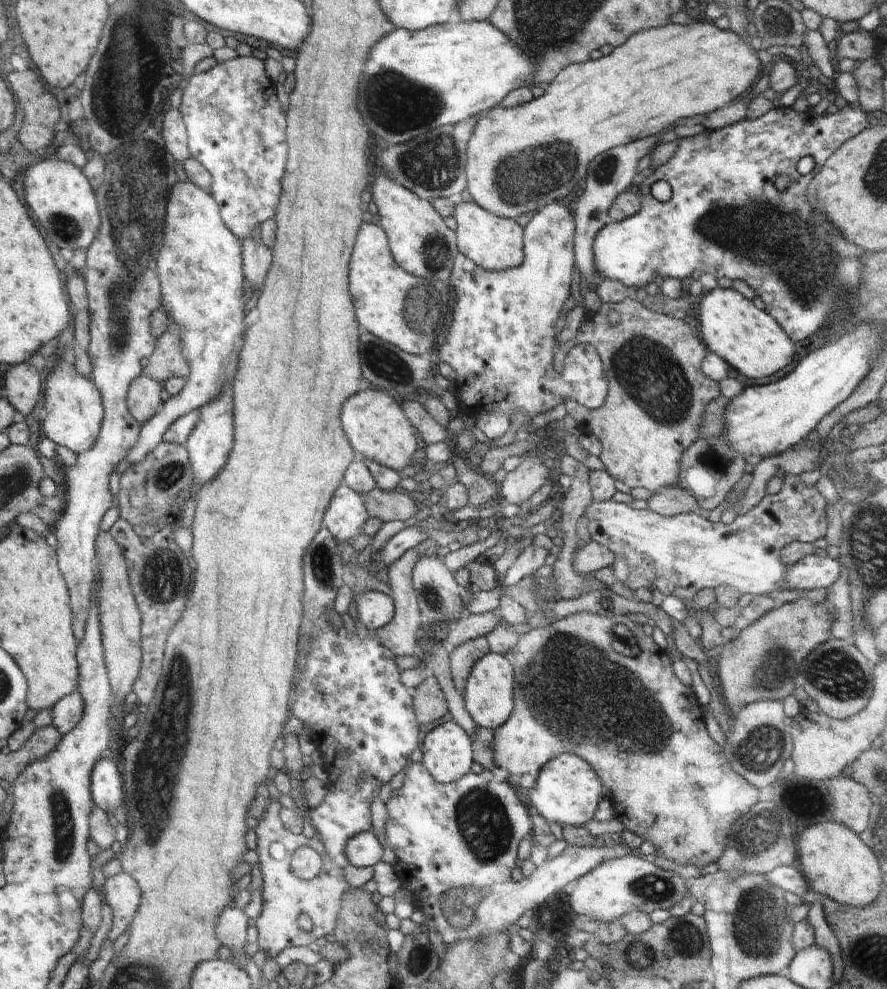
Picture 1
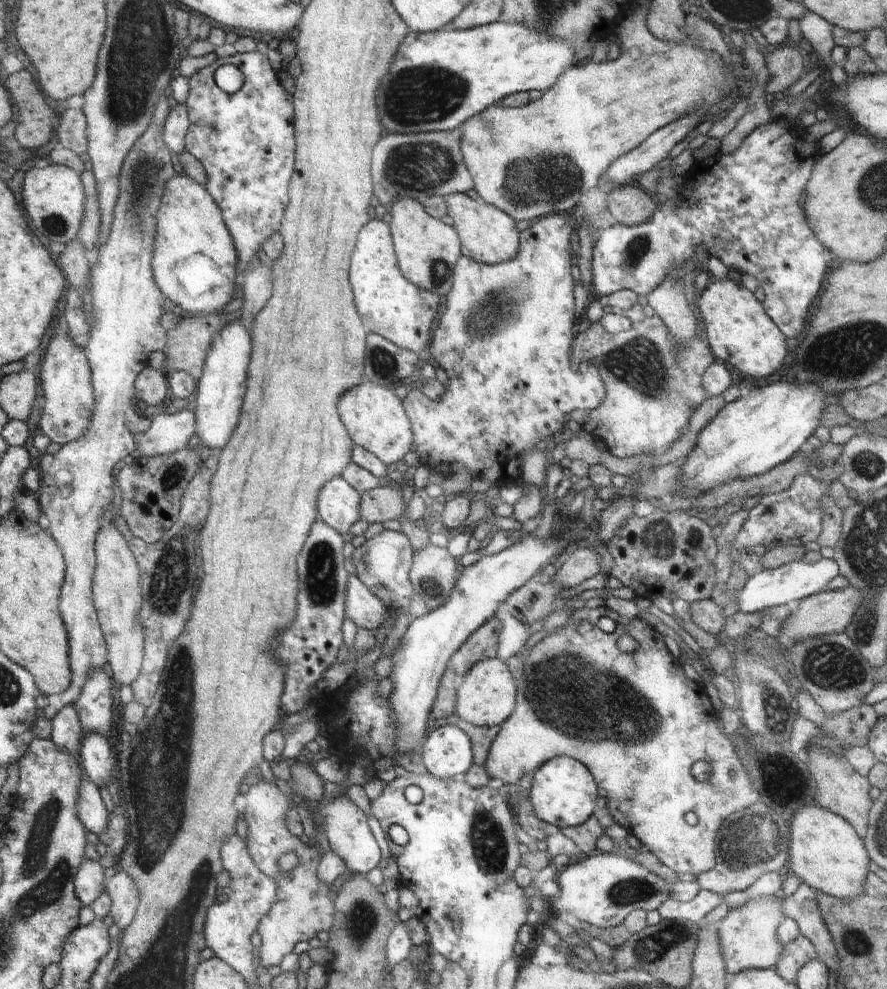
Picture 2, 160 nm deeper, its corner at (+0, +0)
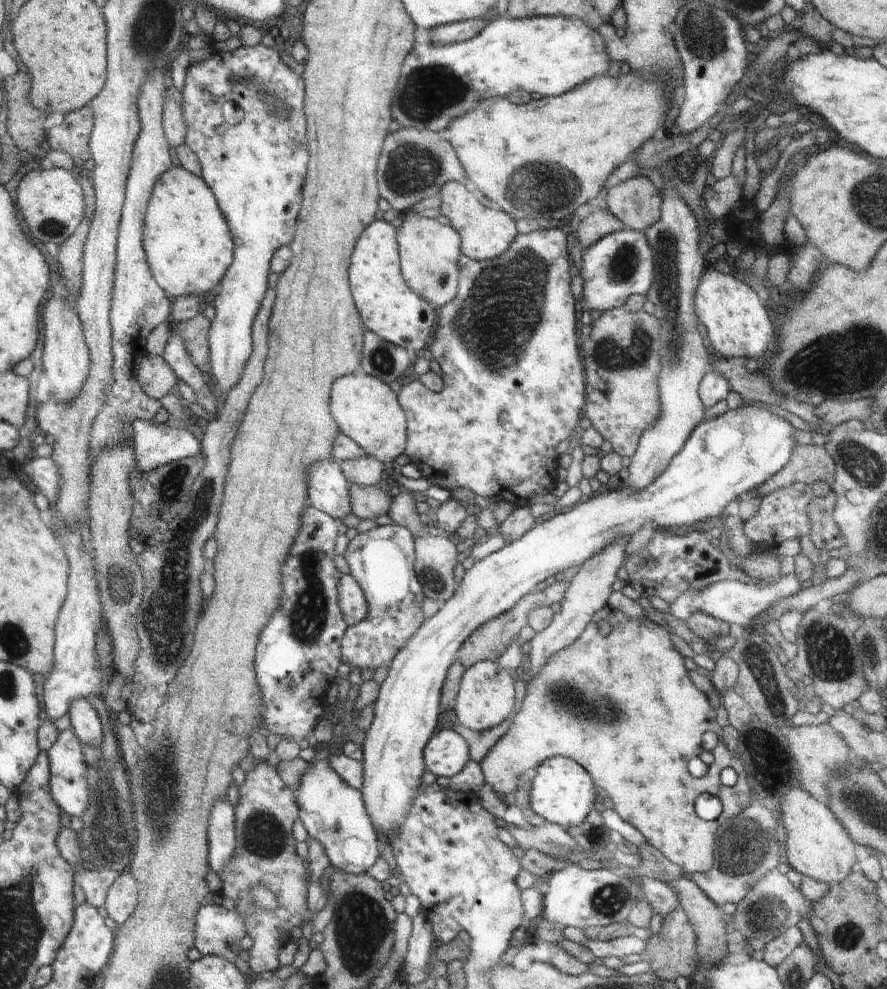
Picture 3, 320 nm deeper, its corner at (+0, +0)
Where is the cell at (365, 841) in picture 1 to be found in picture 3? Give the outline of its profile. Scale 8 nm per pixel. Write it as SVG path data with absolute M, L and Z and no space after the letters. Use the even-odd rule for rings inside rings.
M316 751L313 761L305 770L297 786L301 809L301 821L309 834L309 840L322 844L331 866L350 874L366 873L378 860L378 836L367 813L363 796L358 789L350 787L332 766L330 751Z

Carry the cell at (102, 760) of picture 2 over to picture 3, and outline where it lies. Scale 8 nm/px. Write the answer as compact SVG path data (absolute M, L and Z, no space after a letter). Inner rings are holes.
M82 697L72 702L69 716L72 728L83 742L92 746L101 744L104 740L104 724L90 700Z

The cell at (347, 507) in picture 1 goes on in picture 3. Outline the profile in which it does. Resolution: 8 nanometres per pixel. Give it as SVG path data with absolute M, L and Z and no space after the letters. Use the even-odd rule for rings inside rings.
M334 458L315 462L308 470L308 502L332 518L342 520L352 510L350 484Z

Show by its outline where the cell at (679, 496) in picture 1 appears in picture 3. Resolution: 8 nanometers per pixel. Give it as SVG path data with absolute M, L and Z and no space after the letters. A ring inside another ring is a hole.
M795 443L786 466L771 476L760 488L748 497L760 494L762 496L792 483L813 485L814 482L833 484L835 477L835 462L824 446L801 445Z

